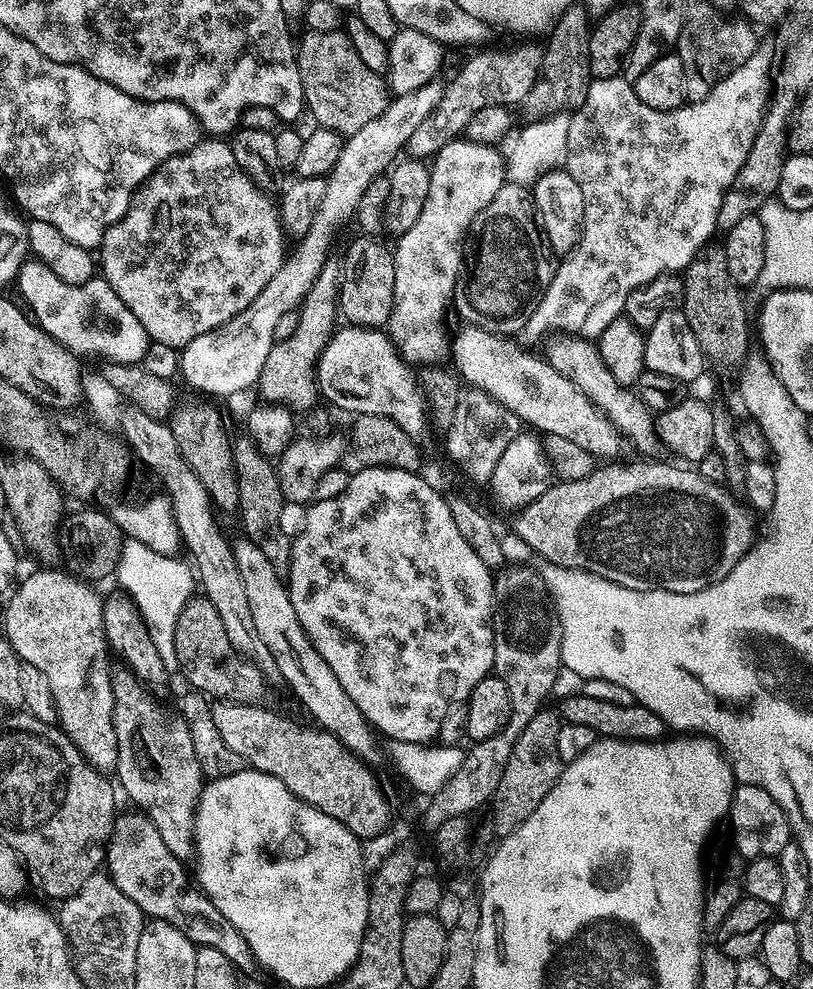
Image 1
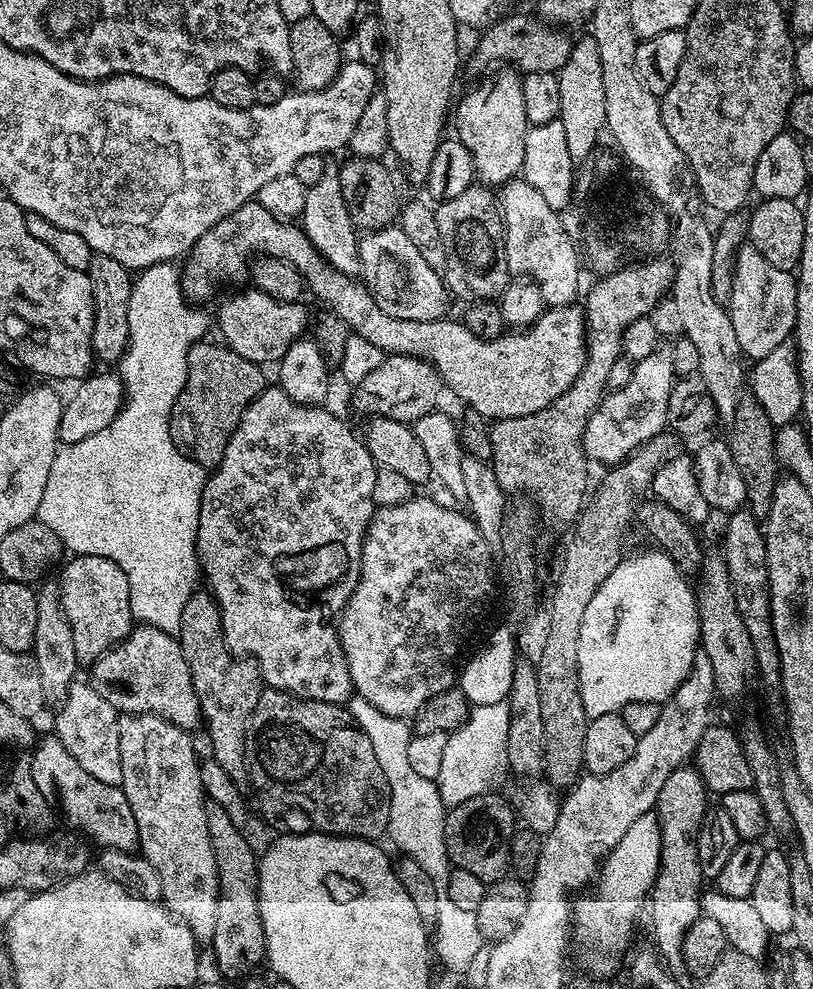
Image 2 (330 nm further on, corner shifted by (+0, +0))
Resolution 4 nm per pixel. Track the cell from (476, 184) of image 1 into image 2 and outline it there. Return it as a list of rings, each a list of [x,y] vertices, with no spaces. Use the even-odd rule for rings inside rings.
[[[504,66],[489,80],[472,88],[454,108],[455,135],[470,150],[476,176],[484,186],[499,186],[521,175],[526,158],[526,134],[530,127],[523,97],[524,81],[515,67]]]

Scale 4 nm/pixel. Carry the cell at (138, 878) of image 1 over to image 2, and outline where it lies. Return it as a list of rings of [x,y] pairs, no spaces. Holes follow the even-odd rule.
[[[41,735],[37,739],[36,747],[32,749],[32,777],[40,795],[49,805],[56,807],[57,804],[64,811],[65,818],[73,824],[69,825],[93,845],[100,844],[101,849],[113,848],[128,853],[137,851],[140,843],[138,822],[134,822],[134,810],[130,810],[130,802],[123,787],[107,785],[88,774],[68,753],[57,735]]]

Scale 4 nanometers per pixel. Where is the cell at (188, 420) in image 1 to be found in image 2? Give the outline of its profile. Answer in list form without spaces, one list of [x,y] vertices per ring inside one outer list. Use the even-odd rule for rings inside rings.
[[[197,590],[192,593],[190,599],[186,602],[186,610],[182,610],[182,622],[178,639],[182,646],[182,654],[186,658],[186,662],[190,666],[190,678],[194,682],[194,694],[198,694],[198,702],[200,703],[200,714],[202,717],[203,727],[208,727],[208,740],[212,743],[211,759],[218,762],[218,766],[222,766],[222,770],[226,770],[226,774],[230,774],[230,778],[237,782],[248,780],[248,727],[250,726],[250,718],[254,714],[254,706],[258,706],[258,698],[260,693],[265,691],[266,685],[264,677],[260,674],[260,664],[257,660],[251,658],[237,658],[228,648],[228,643],[224,641],[224,631],[222,630],[222,618],[220,617],[220,607],[216,605],[216,597],[207,590]]]

